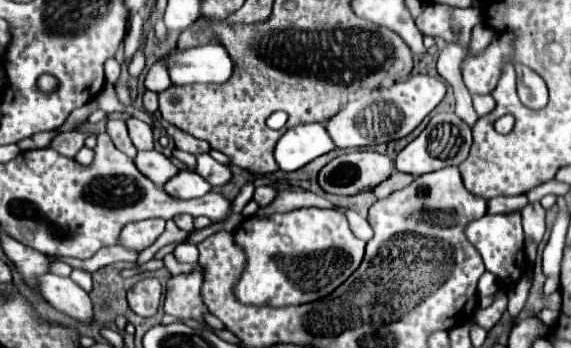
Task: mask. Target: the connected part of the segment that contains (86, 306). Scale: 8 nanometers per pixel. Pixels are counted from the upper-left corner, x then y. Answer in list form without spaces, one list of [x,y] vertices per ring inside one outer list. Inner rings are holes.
[[[44,274],[40,278],[40,292],[62,314],[78,322],[84,322],[84,324],[94,322],[94,310],[92,310],[90,296],[70,278],[60,278],[56,274]]]

